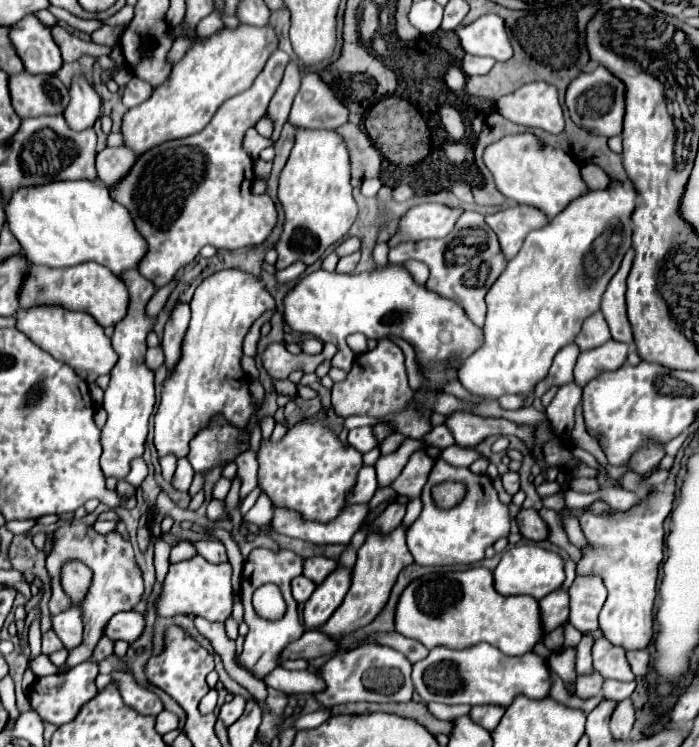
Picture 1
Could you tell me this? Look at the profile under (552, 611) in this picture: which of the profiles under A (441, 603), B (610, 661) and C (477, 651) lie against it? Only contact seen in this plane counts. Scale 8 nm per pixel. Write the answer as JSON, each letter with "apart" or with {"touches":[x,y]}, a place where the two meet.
{"A":{"touches":[540,618]},"B":"apart","C":"apart"}

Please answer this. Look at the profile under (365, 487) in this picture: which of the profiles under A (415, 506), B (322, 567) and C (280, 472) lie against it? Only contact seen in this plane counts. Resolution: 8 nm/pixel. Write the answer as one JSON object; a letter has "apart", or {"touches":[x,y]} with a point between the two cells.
{"A":"apart","B":"apart","C":{"touches":[354,484]}}

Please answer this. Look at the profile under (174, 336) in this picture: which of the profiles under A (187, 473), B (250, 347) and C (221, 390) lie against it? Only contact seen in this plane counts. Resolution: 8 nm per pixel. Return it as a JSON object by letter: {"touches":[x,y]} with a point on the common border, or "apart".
{"A":"apart","B":"apart","C":{"touches":[183,337]}}

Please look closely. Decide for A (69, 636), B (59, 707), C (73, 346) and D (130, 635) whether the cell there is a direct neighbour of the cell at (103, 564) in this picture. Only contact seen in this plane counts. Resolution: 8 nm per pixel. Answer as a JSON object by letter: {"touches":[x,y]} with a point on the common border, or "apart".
{"A":{"touches":[83,629]},"B":{"touches":[78,663]},"C":"apart","D":{"touches":[113,615]}}

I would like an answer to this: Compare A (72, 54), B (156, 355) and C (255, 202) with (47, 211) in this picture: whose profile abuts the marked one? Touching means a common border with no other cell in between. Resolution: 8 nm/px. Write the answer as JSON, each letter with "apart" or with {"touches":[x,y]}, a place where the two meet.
{"A":"apart","B":"apart","C":{"touches":[132,222]}}

